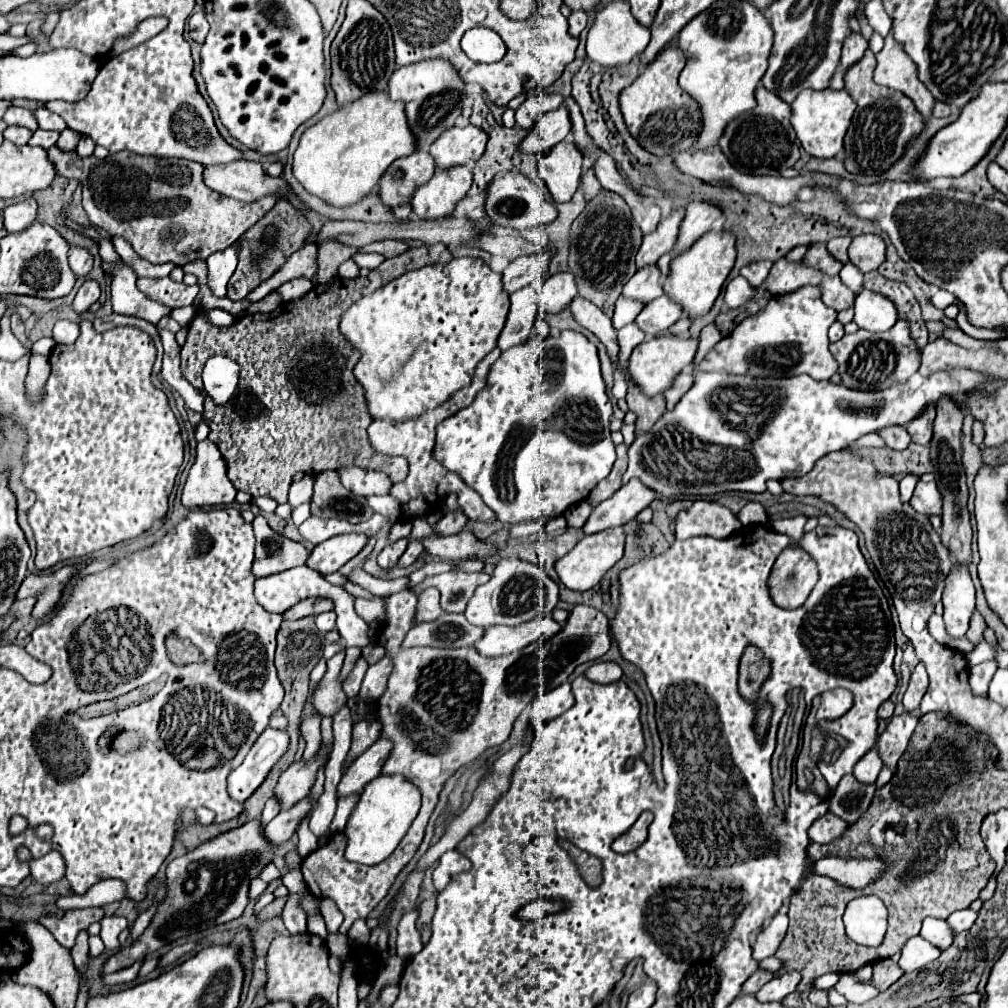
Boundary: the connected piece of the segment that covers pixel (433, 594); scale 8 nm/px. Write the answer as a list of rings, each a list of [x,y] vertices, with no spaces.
[[[428,587],[422,593],[418,593],[418,605],[416,605],[416,623],[434,621],[442,615],[442,609],[438,609],[438,589]]]

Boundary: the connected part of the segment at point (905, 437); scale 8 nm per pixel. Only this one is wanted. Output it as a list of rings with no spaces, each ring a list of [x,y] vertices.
[[[890,427],[890,429],[882,429],[882,433],[878,433],[886,445],[890,449],[906,449],[910,445],[910,435],[906,431],[906,427]]]

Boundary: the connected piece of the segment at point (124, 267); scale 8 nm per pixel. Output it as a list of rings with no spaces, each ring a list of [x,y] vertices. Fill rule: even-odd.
[[[102,261],[102,271],[112,277],[110,293],[112,293],[112,311],[118,315],[132,315],[146,319],[150,323],[158,323],[162,317],[170,315],[170,308],[158,305],[158,301],[150,301],[136,287],[136,271],[126,261],[106,263]]]

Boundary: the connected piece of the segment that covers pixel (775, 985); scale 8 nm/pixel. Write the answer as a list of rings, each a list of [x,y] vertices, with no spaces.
[[[788,971],[788,973],[784,973],[784,975],[780,975],[780,977],[774,977],[774,981],[766,983],[766,985],[756,993],[756,997],[758,997],[762,1003],[766,1003],[766,1001],[782,1001],[786,995],[790,995],[790,993],[796,991],[800,979],[802,979],[802,977],[800,977],[798,971]]]

